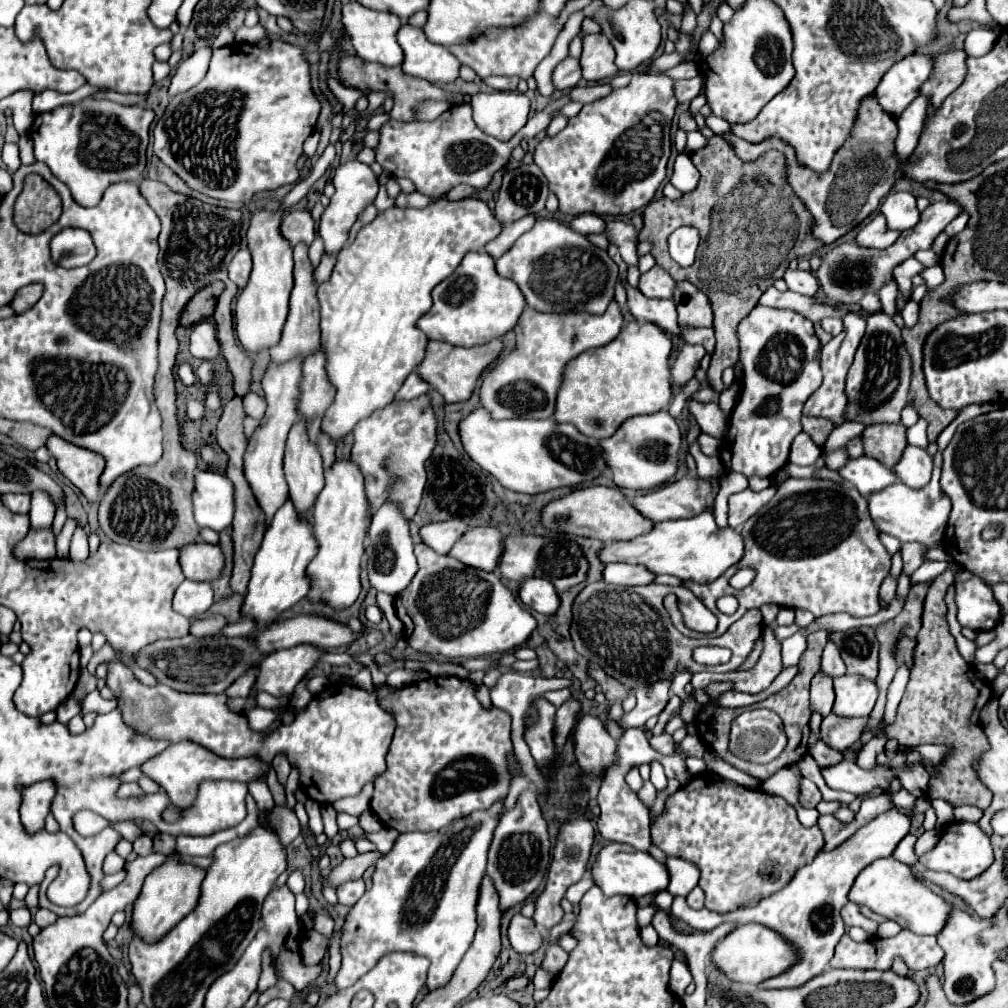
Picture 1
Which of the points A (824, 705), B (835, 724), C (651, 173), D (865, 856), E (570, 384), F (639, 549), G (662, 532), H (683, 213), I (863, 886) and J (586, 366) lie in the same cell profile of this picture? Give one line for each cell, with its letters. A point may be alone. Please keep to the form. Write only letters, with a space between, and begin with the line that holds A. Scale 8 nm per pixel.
A
B
C
D
E J
F G
H
I

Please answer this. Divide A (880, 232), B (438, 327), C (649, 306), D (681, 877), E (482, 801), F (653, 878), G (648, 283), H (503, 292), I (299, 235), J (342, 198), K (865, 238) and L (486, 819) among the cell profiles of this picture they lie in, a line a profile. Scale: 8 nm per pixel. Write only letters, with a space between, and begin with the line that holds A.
A K
B H
C
D
E
F
G
I
J
L

